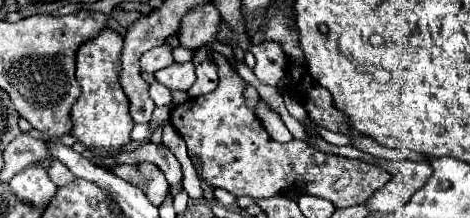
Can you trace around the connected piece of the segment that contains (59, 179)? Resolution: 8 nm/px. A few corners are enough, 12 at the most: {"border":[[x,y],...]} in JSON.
{"border":[[49,160],[47,172],[55,186],[75,180],[59,160]]}

